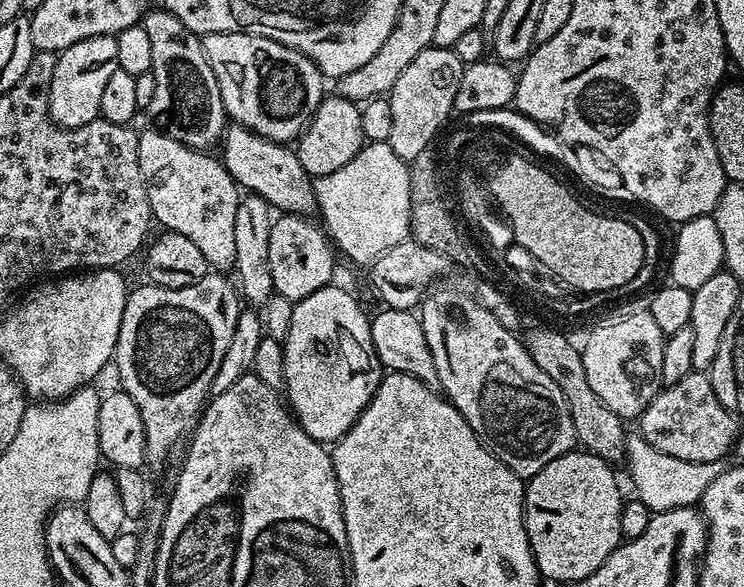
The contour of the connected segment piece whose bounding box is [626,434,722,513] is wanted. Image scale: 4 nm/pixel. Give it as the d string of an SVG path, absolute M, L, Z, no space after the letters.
M638 434L627 437L627 464L628 476L636 487L635 499L642 501L651 513L699 505L706 494L706 488L722 471L719 463L682 462L682 458L670 458L670 454L662 454L662 450L654 450L654 446L650 446L650 442L646 442Z

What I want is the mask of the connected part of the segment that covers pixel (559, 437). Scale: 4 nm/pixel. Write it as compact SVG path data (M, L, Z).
M433 287L424 297L418 315L422 330L426 330L426 342L430 342L430 354L434 354L443 395L466 418L478 439L521 478L538 474L554 458L573 451L578 441L566 398L558 390L558 382L532 360L527 343L517 333L506 330L490 310L480 306L471 291L438 287Z

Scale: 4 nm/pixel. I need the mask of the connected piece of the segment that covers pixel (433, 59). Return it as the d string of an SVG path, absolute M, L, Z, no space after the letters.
M433 46L422 50L422 54L417 54L410 66L402 70L398 82L394 82L386 97L390 106L390 138L387 142L398 158L411 162L418 158L418 154L429 151L428 143L439 134L448 115L453 115L454 98L465 67L451 48Z

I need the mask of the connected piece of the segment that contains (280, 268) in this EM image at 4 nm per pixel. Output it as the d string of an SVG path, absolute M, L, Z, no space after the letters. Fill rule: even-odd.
M280 214L272 221L270 230L270 278L273 289L279 295L290 298L293 302L314 294L314 290L329 287L333 283L332 271L336 268L336 260L332 257L334 244L329 239L328 233L319 223L311 224L313 221L306 216L295 214Z

